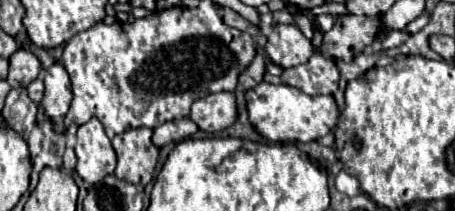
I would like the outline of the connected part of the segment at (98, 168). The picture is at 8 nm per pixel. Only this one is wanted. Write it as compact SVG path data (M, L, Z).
M92 118L78 128L76 156L76 172L88 184L96 184L104 176L114 174L116 152L110 144L110 138L104 134L104 126L98 118Z

